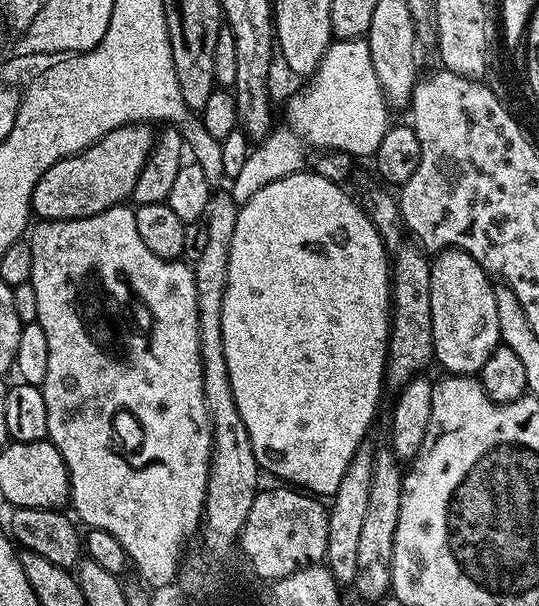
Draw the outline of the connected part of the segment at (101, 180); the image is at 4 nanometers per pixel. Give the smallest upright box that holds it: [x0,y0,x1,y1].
[32,124,154,222]

